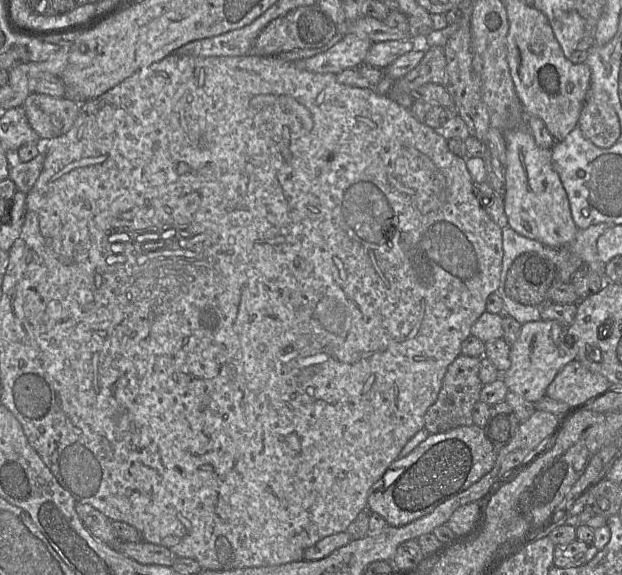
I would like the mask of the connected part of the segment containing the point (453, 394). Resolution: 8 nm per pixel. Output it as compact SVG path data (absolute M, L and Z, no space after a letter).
M460 354L447 368L438 397L424 417L424 429L431 434L439 434L461 426L473 425L472 410L480 401L483 387L479 379L481 358Z

